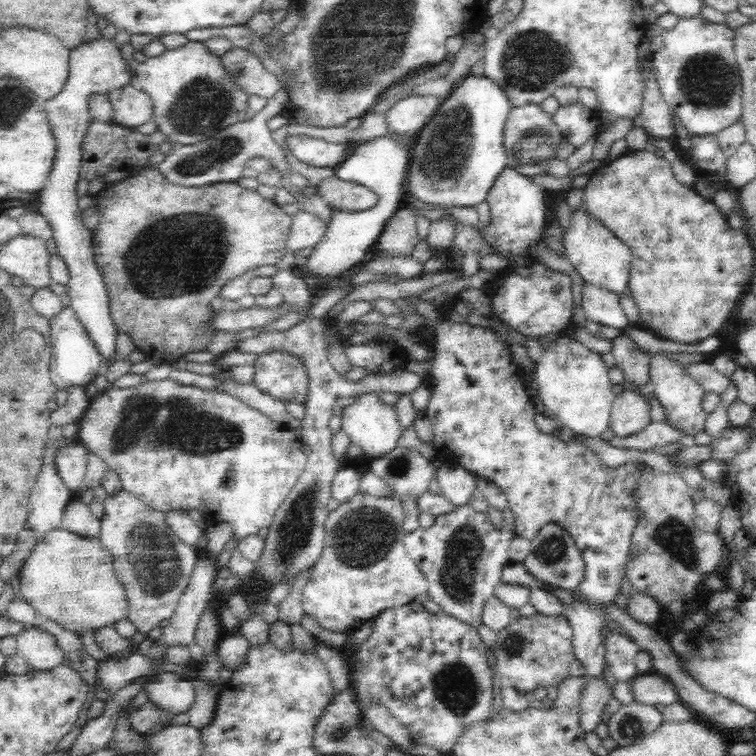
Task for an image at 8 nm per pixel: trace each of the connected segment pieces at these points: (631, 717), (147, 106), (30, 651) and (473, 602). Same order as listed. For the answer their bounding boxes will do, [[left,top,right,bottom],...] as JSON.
[[607,701,662,747],[107,83,153,129],[15,626,64,671],[404,505,516,628]]

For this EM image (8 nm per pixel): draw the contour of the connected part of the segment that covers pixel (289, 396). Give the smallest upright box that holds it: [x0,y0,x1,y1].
[254,350,309,405]

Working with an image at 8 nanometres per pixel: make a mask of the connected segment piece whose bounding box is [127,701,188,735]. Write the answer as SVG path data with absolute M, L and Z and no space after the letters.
M152 701L145 702L128 712L128 720L132 728L141 735L148 733L150 728L159 728L162 724L188 723L188 715L184 712L172 714L164 710L157 710Z

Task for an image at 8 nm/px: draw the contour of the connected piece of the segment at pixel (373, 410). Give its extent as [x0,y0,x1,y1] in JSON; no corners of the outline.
[341,393,403,457]

